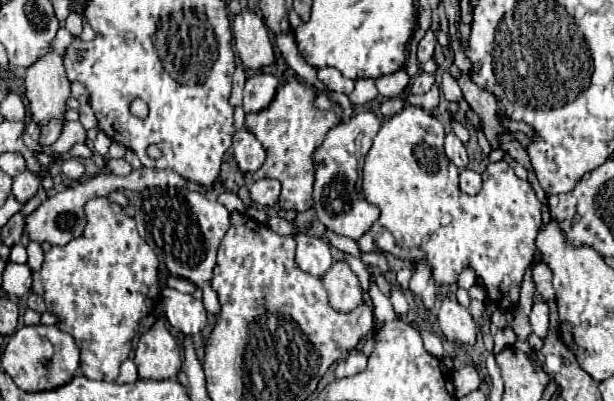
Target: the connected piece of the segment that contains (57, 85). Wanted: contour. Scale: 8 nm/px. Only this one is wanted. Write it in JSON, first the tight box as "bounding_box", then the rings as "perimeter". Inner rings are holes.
{"bounding_box":[24,50,70,124],"perimeter":[[[50,50],[42,54],[34,66],[28,66],[24,84],[34,122],[44,124],[50,118],[64,118],[66,100],[70,98],[70,82],[58,52]]]}

